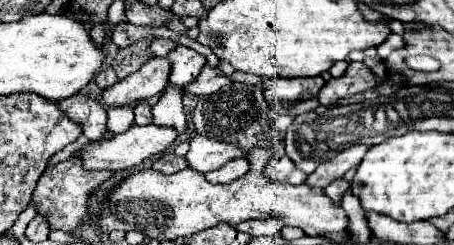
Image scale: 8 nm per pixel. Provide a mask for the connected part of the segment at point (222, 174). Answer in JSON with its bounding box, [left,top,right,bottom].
[206,158,250,184]

